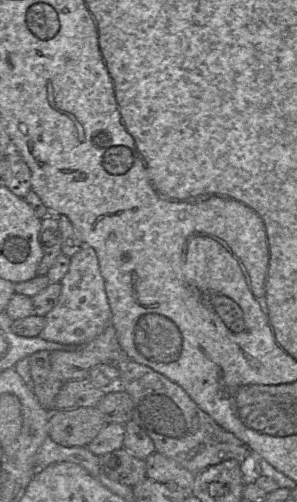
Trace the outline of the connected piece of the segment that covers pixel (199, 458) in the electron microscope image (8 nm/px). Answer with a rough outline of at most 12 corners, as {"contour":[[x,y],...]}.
{"contour":[[118,365],[133,420],[193,474],[250,448],[181,386]]}

